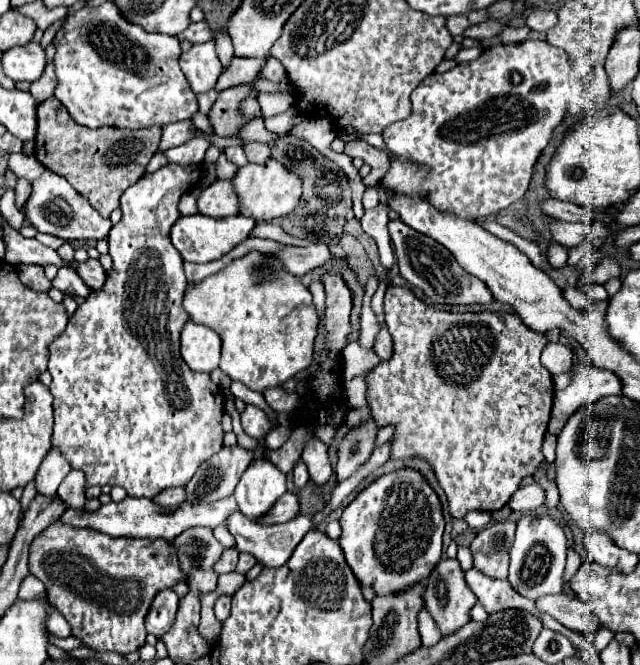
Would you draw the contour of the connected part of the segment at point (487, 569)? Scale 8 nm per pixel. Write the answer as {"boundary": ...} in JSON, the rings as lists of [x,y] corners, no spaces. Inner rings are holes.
{"boundary":[[[496,522],[484,528],[470,544],[474,554],[474,566],[490,578],[508,576],[508,552],[514,542],[516,524]]]}

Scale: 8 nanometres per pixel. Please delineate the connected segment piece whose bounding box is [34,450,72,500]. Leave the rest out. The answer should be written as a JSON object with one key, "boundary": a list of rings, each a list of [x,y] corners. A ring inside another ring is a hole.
{"boundary":[[[50,450],[34,478],[38,494],[46,496],[50,500],[58,500],[58,486],[70,470],[72,470],[70,464],[56,450]]]}

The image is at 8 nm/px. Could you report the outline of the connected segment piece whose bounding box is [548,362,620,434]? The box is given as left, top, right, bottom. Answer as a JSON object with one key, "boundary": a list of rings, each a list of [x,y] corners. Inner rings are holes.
{"boundary":[[[582,362],[572,366],[572,370],[574,376],[570,384],[554,394],[552,418],[548,424],[548,430],[554,434],[558,434],[562,420],[580,406],[596,402],[608,394],[620,396],[620,378],[616,378],[616,374],[612,374],[610,370],[600,370],[592,364],[582,364]]]}

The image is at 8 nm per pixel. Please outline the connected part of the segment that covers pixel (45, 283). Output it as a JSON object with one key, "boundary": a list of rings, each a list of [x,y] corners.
{"boundary":[[[16,266],[20,280],[24,282],[24,286],[36,290],[36,292],[46,292],[50,290],[50,280],[44,276],[44,268],[42,266]]]}

